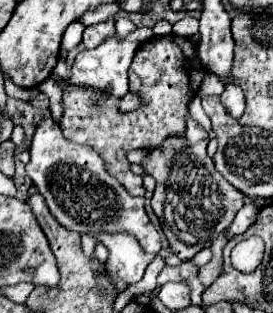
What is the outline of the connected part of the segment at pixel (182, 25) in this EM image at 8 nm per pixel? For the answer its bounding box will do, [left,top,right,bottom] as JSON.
[172,16,198,36]

